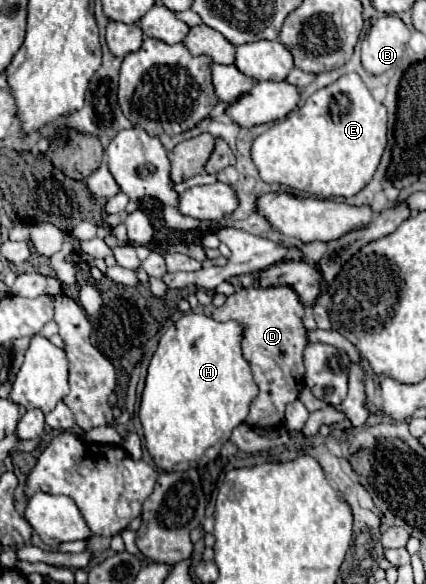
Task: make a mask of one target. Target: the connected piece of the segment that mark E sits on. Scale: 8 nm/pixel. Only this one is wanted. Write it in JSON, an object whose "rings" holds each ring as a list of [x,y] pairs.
{"rings":[[[346,73],[336,83],[316,91],[302,107],[290,113],[284,121],[274,123],[268,131],[258,135],[252,143],[252,159],[260,171],[262,181],[266,183],[290,185],[292,189],[300,189],[324,199],[348,199],[360,193],[372,181],[376,167],[380,165],[382,153],[386,149],[386,121],[386,107],[370,95],[360,75]]]}

